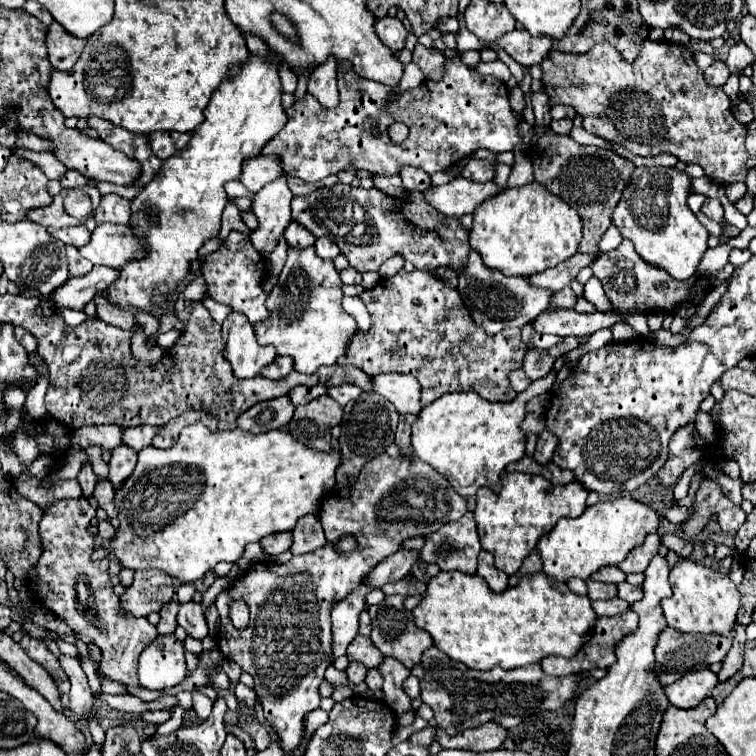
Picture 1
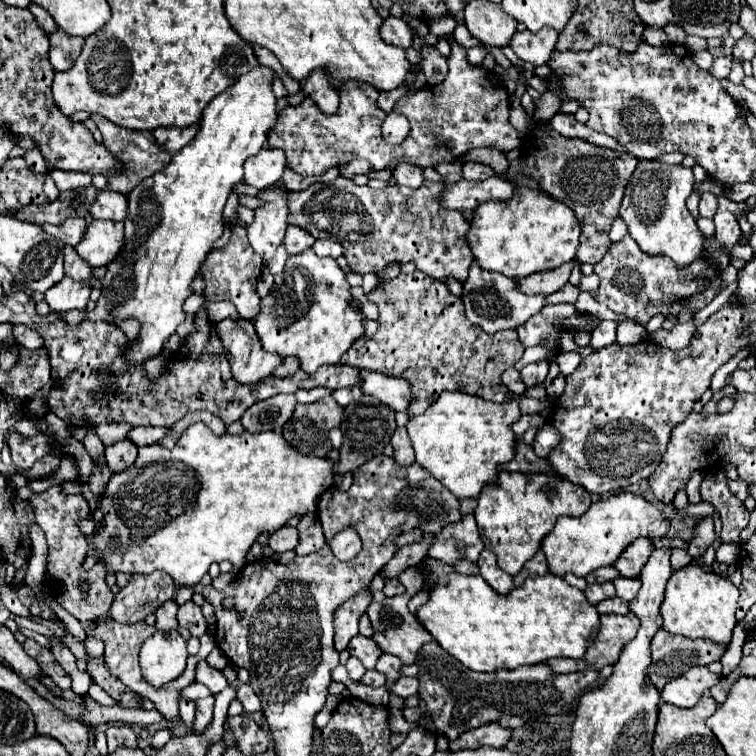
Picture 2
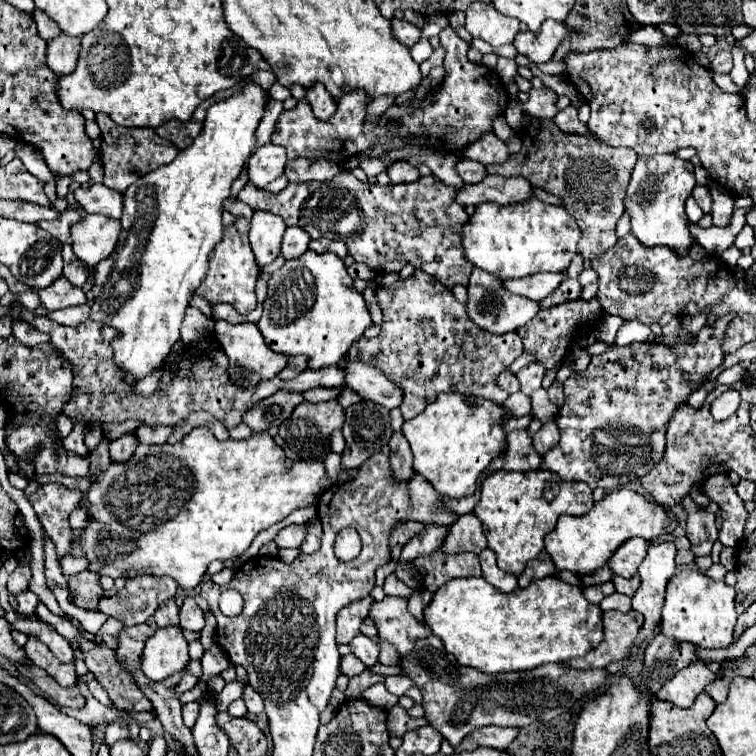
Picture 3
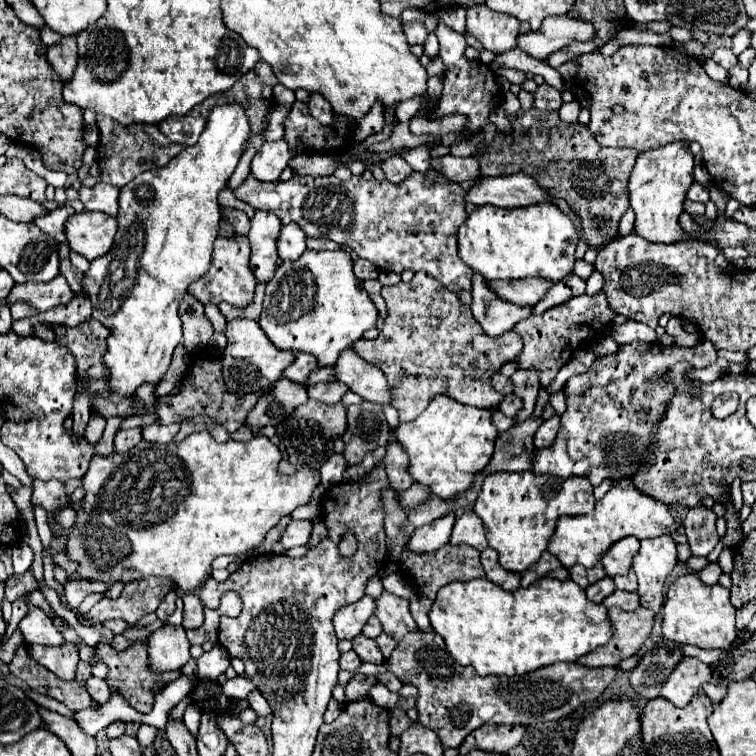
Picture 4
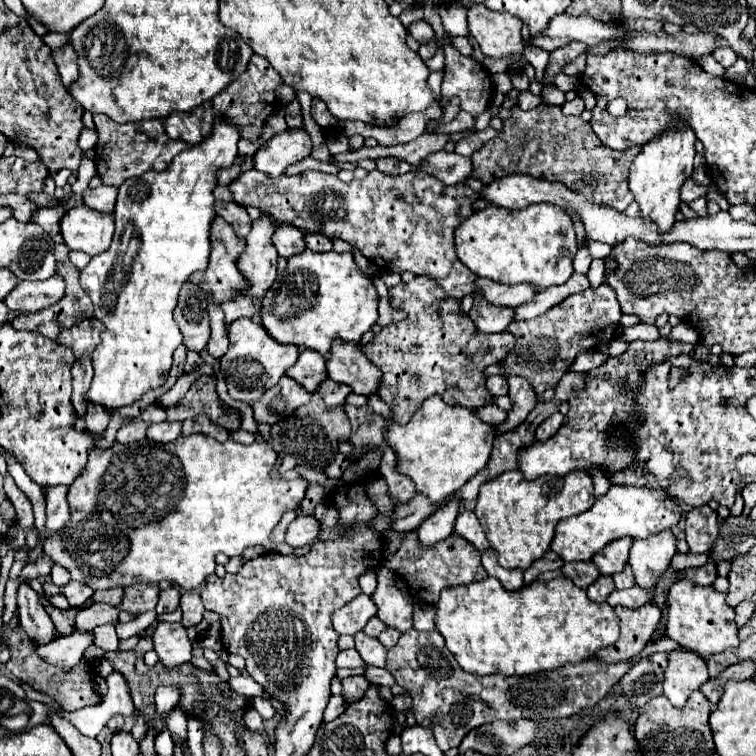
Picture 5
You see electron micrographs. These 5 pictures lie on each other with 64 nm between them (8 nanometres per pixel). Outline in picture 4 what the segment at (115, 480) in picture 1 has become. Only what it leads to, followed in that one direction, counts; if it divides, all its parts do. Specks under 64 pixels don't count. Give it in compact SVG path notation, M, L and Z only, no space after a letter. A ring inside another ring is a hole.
M130 428L130 430L122 430L122 432L118 432L116 434L116 438L114 438L114 452L126 452L126 450L130 450L130 448L134 448L138 442L142 440L142 436L140 436L140 428Z

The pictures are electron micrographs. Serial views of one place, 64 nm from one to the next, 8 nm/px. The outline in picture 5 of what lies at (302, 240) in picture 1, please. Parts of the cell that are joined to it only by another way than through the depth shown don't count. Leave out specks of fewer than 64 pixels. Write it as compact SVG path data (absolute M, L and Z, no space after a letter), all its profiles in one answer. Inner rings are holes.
M280 224L274 232L274 246L282 258L292 258L304 252L304 234L302 230L294 228L292 224Z

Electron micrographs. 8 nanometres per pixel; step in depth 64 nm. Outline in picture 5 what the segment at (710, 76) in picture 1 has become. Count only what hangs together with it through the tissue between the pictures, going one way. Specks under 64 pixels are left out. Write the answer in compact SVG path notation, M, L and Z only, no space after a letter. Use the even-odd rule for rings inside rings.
M726 46L726 48L716 48L714 52L712 52L712 56L716 58L716 62L720 62L724 68L730 68L734 62L736 62L736 52L730 48L730 46Z

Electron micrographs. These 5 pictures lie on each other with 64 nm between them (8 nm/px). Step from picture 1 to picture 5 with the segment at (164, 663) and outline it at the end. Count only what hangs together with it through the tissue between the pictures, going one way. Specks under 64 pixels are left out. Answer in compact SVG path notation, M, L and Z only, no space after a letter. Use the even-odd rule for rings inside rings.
M158 622L152 642L154 642L154 652L158 654L158 660L166 668L180 666L184 662L190 662L192 658L192 644L182 624Z

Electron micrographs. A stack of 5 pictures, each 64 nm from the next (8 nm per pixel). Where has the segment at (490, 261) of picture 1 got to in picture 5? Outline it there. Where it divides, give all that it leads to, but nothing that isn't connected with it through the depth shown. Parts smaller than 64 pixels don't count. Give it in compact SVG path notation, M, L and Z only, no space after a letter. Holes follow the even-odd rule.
M534 204L524 210L506 210L500 206L486 206L484 210L476 210L468 220L460 224L456 230L456 254L464 266L468 266L476 276L490 278L502 284L520 284L530 282L538 290L544 290L554 284L564 284L572 276L572 260L576 248L576 232L570 216L564 208L554 204Z

